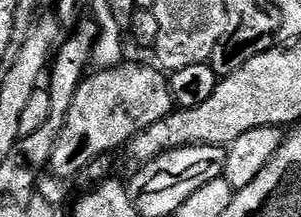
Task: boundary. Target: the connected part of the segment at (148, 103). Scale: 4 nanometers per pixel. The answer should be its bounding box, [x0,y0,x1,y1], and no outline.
[49,61,171,180]

